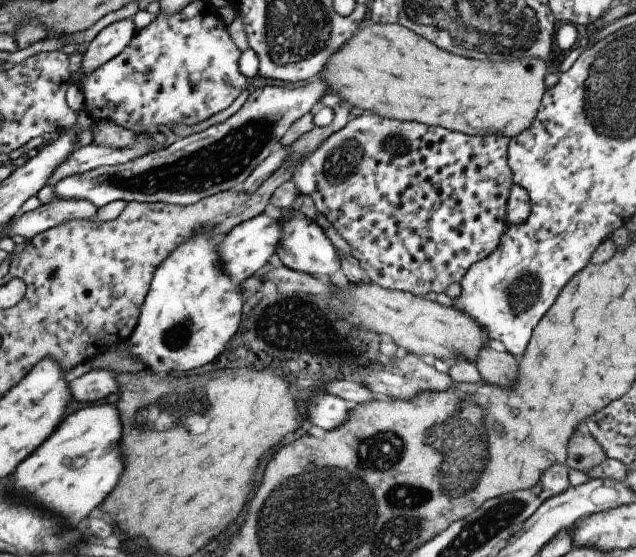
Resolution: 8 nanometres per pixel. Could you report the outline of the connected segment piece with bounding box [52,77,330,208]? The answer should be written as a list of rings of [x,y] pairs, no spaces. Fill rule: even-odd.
[[[316,77],[307,86],[294,88],[294,90],[287,90],[280,86],[265,86],[254,91],[251,90],[250,96],[243,106],[226,121],[181,140],[172,139],[161,149],[150,151],[131,161],[119,165],[104,165],[79,175],[63,178],[52,187],[52,192],[58,199],[88,199],[100,208],[117,200],[139,203],[162,201],[173,205],[192,205],[212,195],[236,190],[252,174],[252,171],[268,158],[272,147],[279,142],[279,138],[283,137],[288,127],[312,110],[312,106],[322,98],[320,96],[324,90],[330,92],[321,77]]]

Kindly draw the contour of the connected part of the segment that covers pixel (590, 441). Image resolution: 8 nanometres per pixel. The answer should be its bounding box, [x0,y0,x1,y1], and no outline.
[564,427,606,471]

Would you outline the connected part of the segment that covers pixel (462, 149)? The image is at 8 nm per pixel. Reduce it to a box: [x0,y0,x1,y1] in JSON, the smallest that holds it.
[293,112,513,296]

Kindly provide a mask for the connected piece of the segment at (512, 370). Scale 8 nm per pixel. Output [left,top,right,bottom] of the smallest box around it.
[475,345,518,390]

